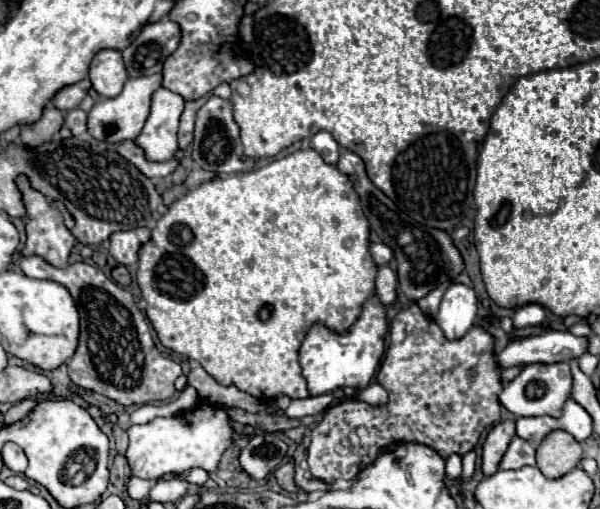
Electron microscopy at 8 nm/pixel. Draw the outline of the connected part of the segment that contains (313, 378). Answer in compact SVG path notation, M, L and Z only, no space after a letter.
M370 298L364 304L362 316L346 334L334 334L326 326L312 326L300 346L300 366L304 378L308 380L308 390L312 396L332 392L344 386L366 388L378 370L378 364L384 354L384 336L386 336L386 310L378 298Z

